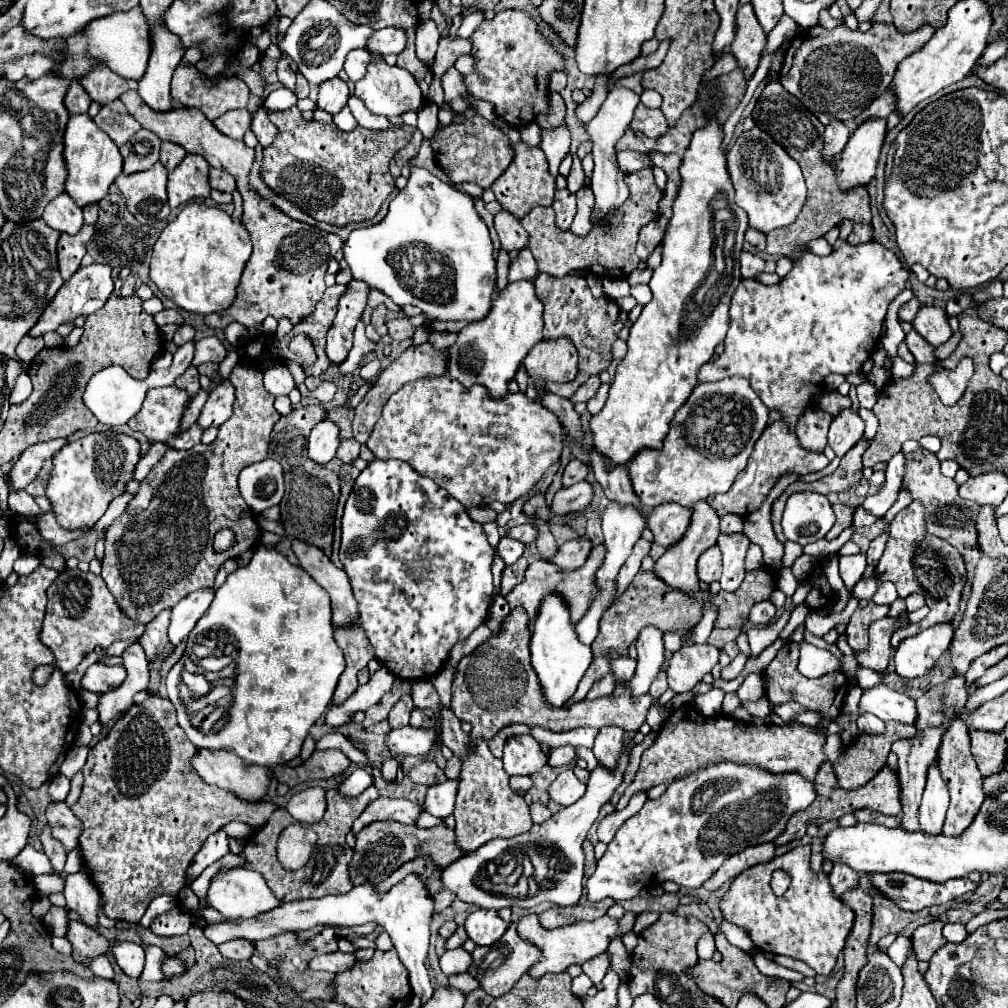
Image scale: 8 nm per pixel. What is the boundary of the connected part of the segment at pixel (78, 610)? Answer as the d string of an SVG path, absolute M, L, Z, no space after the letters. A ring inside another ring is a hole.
M64 569L60 577L48 587L48 605L42 621L40 641L54 653L54 667L62 673L74 671L86 653L96 647L108 648L118 639L138 639L144 633L144 625L128 619L114 597L110 595L102 577L90 571Z

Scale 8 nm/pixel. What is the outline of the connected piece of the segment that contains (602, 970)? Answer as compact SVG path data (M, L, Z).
M600 953L598 957L592 957L590 961L586 961L582 965L582 969L592 979L592 985L598 985L602 981L602 977L606 975L608 965L610 965L610 955L608 953Z

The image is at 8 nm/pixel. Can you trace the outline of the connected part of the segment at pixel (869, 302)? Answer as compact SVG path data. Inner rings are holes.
M882 243L848 245L834 249L828 257L806 251L794 269L776 285L762 285L754 279L742 279L730 301L730 329L724 339L724 353L698 371L698 383L720 381L724 377L744 377L770 411L778 411L788 429L794 431L800 415L822 393L824 379L830 373L856 373L872 355L880 341L882 323L890 301L904 289L908 271L898 257Z

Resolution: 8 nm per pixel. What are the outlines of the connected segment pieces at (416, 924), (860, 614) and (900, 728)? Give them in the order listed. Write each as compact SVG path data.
M408 875L404 881L394 885L388 893L376 893L372 885L358 885L352 891L344 895L328 895L320 899L302 899L302 901L290 901L282 907L258 915L254 919L246 921L220 921L214 925L204 927L204 935L214 943L226 943L232 939L246 939L246 941L258 941L268 939L278 933L288 931L302 931L312 929L314 925L340 925L340 927L354 927L354 925L366 925L370 921L378 923L394 943L394 949L398 951L398 957L402 959L402 965L406 965L410 973L410 987L414 995L420 995L422 1001L430 999L434 989L430 985L428 969L424 965L424 959L428 955L428 943L430 943L430 921L432 921L432 901L426 893L426 887L416 875Z
M870 603L864 609L856 609L850 617L850 623L846 627L848 645L854 651L866 651L868 649L868 627L872 621L886 617L890 611L890 605L876 605Z
M888 721L882 735L858 735L856 743L834 763L838 785L842 789L858 789L866 785L884 765L890 745L898 739L912 739L916 727Z

